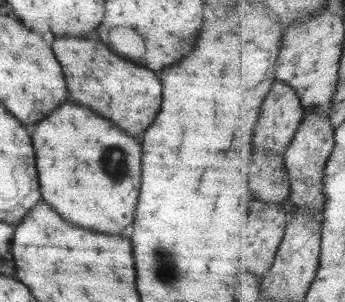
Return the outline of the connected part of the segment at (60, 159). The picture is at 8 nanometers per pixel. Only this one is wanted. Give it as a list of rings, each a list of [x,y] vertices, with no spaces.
[[[62,104],[46,120],[36,124],[32,132],[32,142],[34,142],[32,148],[36,156],[36,170],[38,170],[42,200],[48,206],[52,206],[52,210],[64,222],[70,222],[78,228],[104,232],[104,234],[118,234],[122,228],[132,224],[136,198],[138,198],[138,186],[140,186],[140,144],[136,144],[134,138],[120,134],[116,126],[88,112],[86,108]]]

